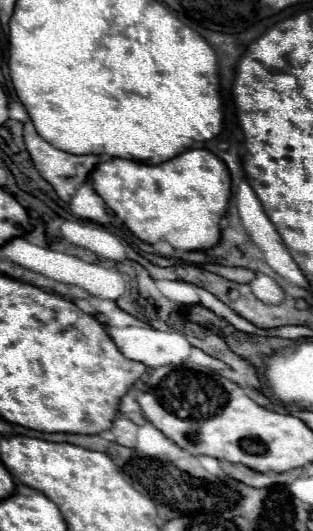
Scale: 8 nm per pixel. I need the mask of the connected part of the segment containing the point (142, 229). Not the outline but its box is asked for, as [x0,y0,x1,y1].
[91,148,231,250]

